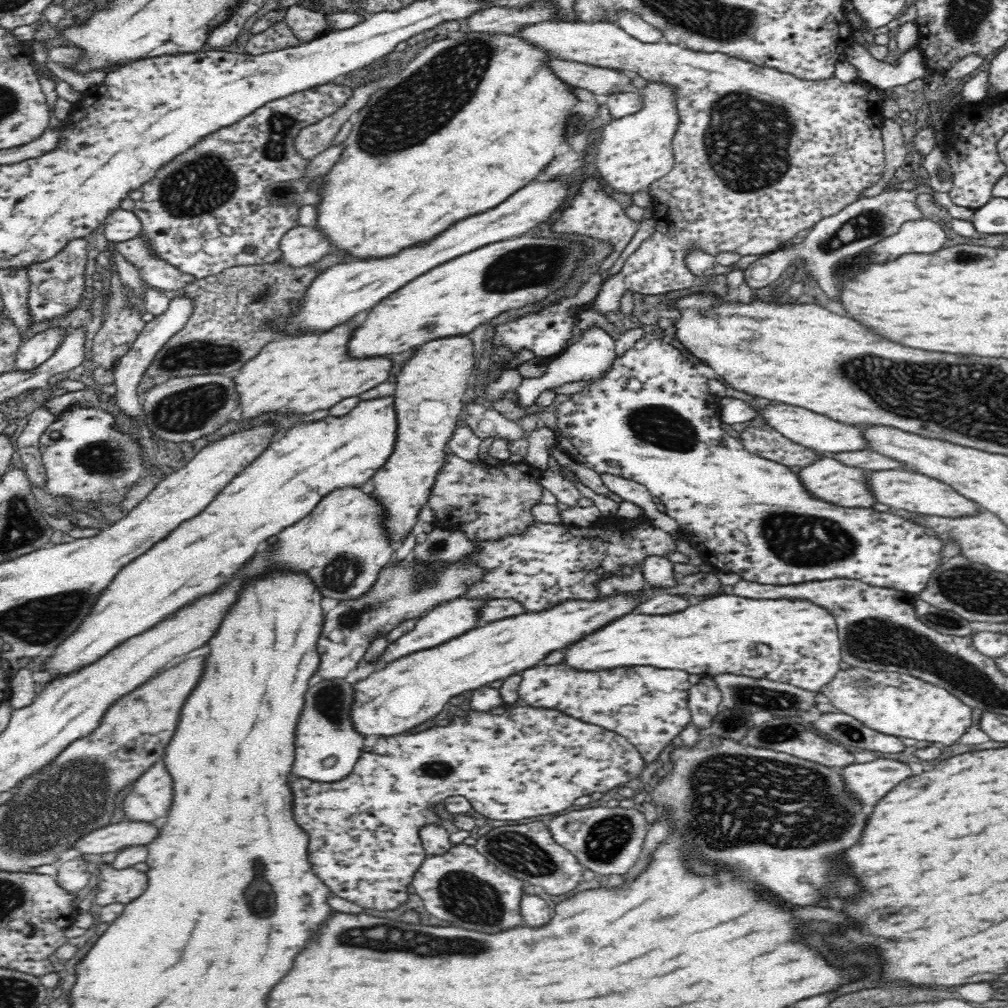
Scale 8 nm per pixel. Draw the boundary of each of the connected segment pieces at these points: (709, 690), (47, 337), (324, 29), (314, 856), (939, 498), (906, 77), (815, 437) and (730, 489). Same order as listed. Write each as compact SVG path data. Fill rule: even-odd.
M703 677L699 684L688 691L688 706L691 710L691 722L696 729L710 728L714 717L720 711L722 702L720 689L711 678Z
M52 329L22 343L14 356L12 371L33 371L46 362L62 342L64 330Z
M298 5L288 7L283 20L302 43L322 37L332 28L331 21L327 16L301 8Z
M504 704L491 710L490 712L470 712L468 718L454 718L450 726L438 726L424 730L420 734L408 734L408 736L392 736L392 738L378 738L374 744L376 752L364 752L360 756L360 764L356 764L356 772L352 776L346 776L342 780L332 783L310 784L308 780L296 780L292 778L292 794L294 794L293 816L296 818L301 828L309 835L309 862L313 871L324 881L324 884L330 888L334 895L356 902L365 909L387 911L394 910L409 900L408 886L410 886L414 873L428 856L423 842L420 838L420 829L426 825L442 825L443 820L434 808L438 802L454 795L464 796L469 800L471 806L483 818L492 818L492 820L522 820L522 818L534 818L534 816L544 816L544 814L562 813L562 810L573 808L574 800L580 796L588 796L594 792L606 793L612 790L614 786L621 786L625 782L630 782L632 778L638 778L640 772L644 770L644 758L640 751L624 738L620 733L608 731L600 725L588 724L586 721L578 720L562 714L558 710L544 710L543 708L532 708L530 705Z
M904 468L868 471L867 486L871 488L872 496L875 496L876 502L921 515L959 518L960 516L976 514L982 509L979 504L968 500L968 497L964 497L964 495L960 495L950 485L944 484L934 477L926 476L924 473L908 471Z
M919 40L912 48L902 50L898 63L894 66L876 60L868 49L858 43L848 46L845 51L846 60L856 67L862 80L878 90L889 90L909 84L923 79L930 72L924 62L924 56L920 54Z
M782 403L756 407L754 412L755 418L764 419L766 423L770 423L770 427L776 428L776 431L780 431L784 437L788 437L788 439L815 451L830 453L854 452L867 449L867 444L860 428L832 420L830 417L820 415L820 413Z
M640 339L624 355L614 359L612 366L600 376L600 378L588 383L581 391L571 394L570 399L556 406L556 428L554 438L557 440L555 446L563 449L576 462L591 468L598 474L612 474L621 476L628 480L644 484L646 488L662 500L667 508L667 515L671 516L689 538L689 542L702 558L703 562L718 572L734 573L740 575L743 580L756 582L759 584L784 586L790 584L801 584L820 582L831 579L855 579L868 585L876 585L884 588L893 588L897 591L909 592L910 594L919 594L926 588L931 575L939 568L943 562L941 559L941 550L943 542L936 536L932 528L924 524L912 523L912 520L904 520L900 516L888 514L888 512L876 512L868 508L844 508L832 503L822 502L822 500L812 497L798 474L792 472L788 466L778 464L776 461L765 459L764 457L752 454L745 449L740 441L728 435L722 428L720 420L720 397L712 394L708 390L706 378L700 376L698 368L694 366L690 359L676 350L671 344L665 343L660 339ZM738 530L744 534L744 542L734 539L732 532Z

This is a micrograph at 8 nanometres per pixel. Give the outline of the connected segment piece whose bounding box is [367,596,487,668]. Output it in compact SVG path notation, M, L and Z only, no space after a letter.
M460 596L457 599L452 599L451 601L434 607L429 613L426 612L426 614L418 620L416 626L408 632L408 634L404 634L404 636L401 636L398 640L389 642L386 650L382 652L382 656L377 660L370 660L370 662L367 663L373 665L375 668L377 668L378 665L384 666L400 657L419 650L426 650L427 648L438 646L443 642L448 642L448 640L474 629L476 621L478 621L479 618L479 609L483 606L482 602L485 601L487 600L466 599L466 597Z

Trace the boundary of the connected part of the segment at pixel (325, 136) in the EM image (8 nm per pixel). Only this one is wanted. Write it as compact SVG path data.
M370 82L367 86L355 88L354 96L340 110L326 116L317 124L302 128L294 139L296 152L309 161L312 157L330 148L330 142L338 134L344 122L354 118L356 112L368 103L378 86L379 82Z

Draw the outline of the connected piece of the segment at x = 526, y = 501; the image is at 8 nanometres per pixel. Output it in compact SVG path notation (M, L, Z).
M449 452L427 502L435 514L434 528L462 530L470 540L499 540L527 531L535 520L530 508L542 496L541 472L526 462L478 466Z

